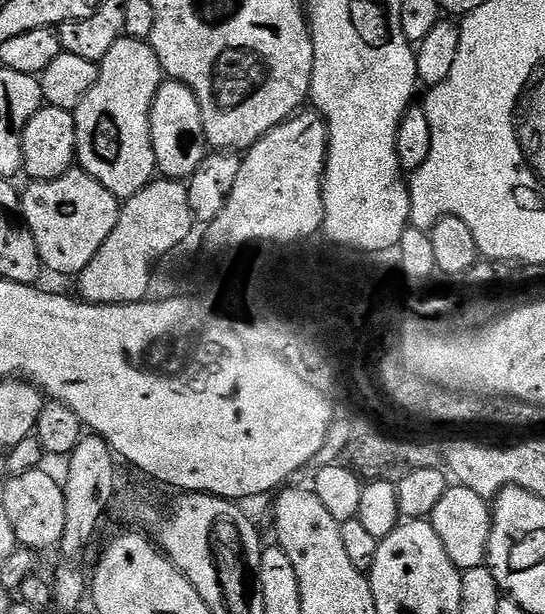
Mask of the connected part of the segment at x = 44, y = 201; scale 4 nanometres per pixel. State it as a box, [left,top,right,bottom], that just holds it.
[21,167,121,278]

